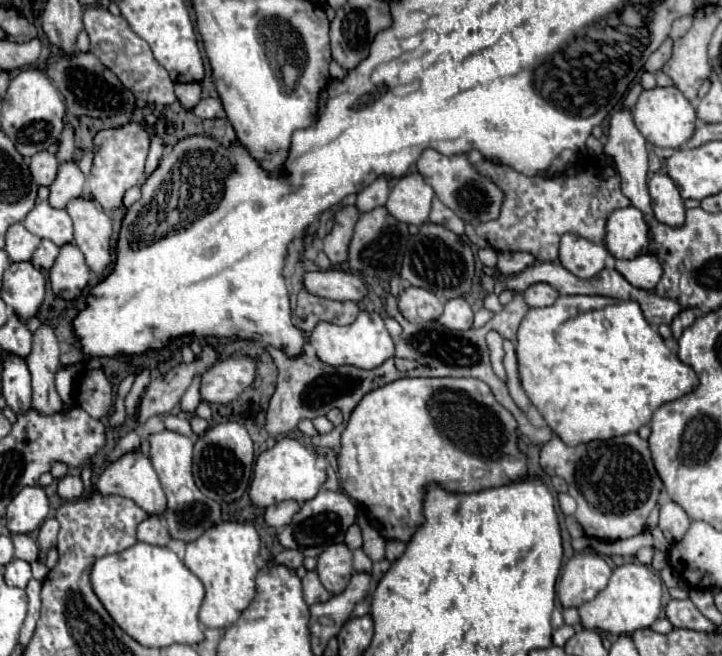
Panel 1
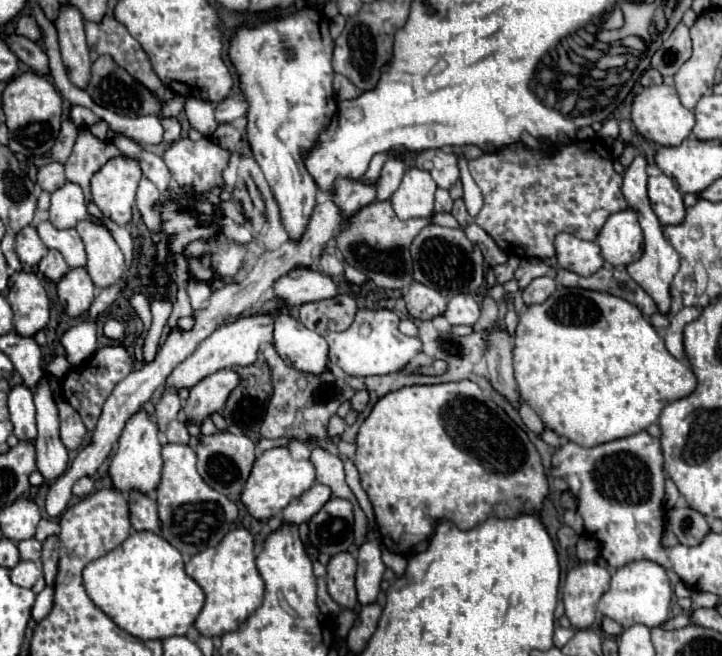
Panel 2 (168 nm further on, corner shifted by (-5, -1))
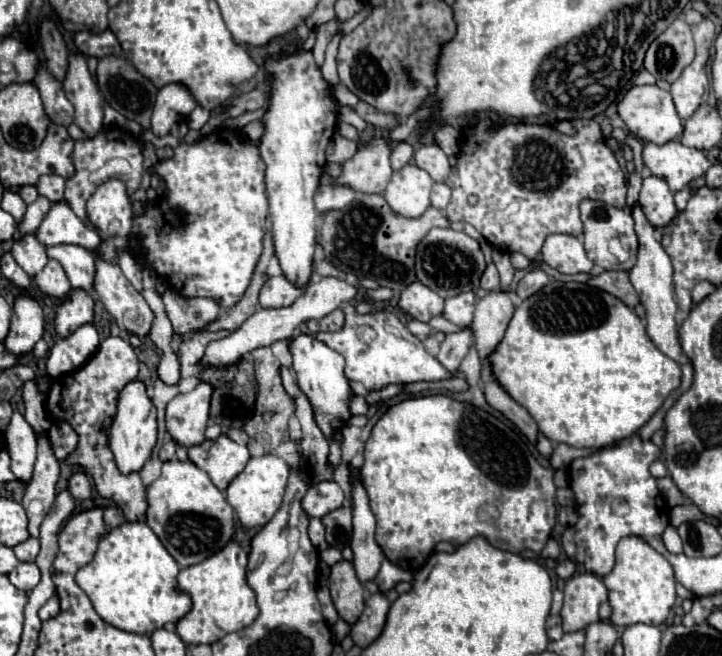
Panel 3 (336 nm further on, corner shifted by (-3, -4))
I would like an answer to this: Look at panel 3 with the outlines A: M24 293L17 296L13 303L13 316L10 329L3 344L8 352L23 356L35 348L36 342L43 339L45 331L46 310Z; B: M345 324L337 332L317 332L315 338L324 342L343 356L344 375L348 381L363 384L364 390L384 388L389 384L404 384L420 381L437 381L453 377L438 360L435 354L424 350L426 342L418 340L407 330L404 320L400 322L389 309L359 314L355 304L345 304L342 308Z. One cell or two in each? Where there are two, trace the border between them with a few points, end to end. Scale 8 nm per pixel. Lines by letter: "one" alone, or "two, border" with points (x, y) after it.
A: one
B: one

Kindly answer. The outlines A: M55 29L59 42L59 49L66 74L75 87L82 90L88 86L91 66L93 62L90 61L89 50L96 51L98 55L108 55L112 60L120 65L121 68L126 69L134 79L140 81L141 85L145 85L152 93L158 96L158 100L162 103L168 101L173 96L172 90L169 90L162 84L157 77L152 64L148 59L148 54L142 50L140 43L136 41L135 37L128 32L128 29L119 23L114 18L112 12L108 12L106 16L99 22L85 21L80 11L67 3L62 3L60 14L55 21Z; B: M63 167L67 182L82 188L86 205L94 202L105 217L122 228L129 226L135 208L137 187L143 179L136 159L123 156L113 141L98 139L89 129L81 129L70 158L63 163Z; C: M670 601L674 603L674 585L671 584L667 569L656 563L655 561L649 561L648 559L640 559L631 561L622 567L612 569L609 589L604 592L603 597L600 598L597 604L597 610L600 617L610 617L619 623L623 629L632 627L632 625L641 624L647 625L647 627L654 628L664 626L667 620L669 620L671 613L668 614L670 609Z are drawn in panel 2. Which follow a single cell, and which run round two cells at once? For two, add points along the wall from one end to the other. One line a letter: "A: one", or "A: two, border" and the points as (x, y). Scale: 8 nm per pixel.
A: two, border (85, 21), (83, 25), (84, 36), (89, 49)
B: two, border (121, 155), (110, 158), (91, 177), (91, 201)
C: one

